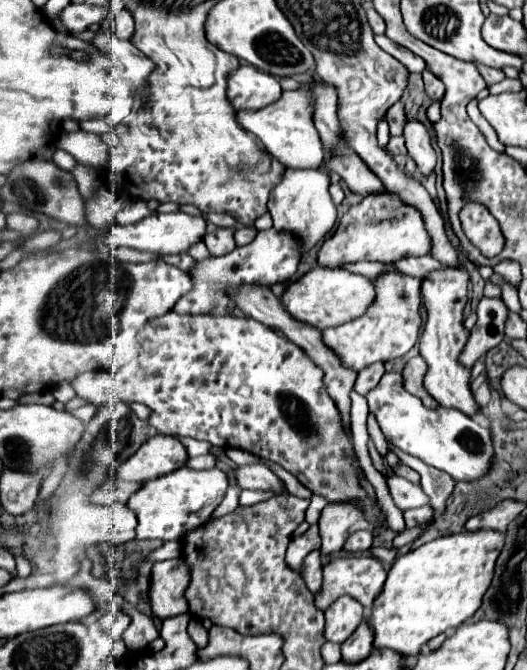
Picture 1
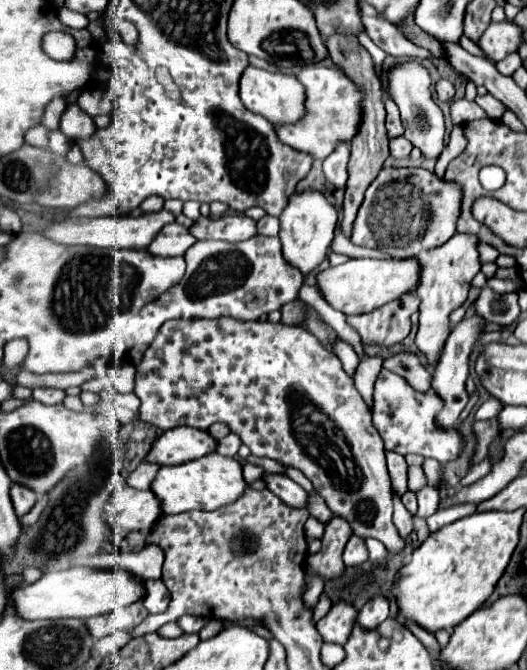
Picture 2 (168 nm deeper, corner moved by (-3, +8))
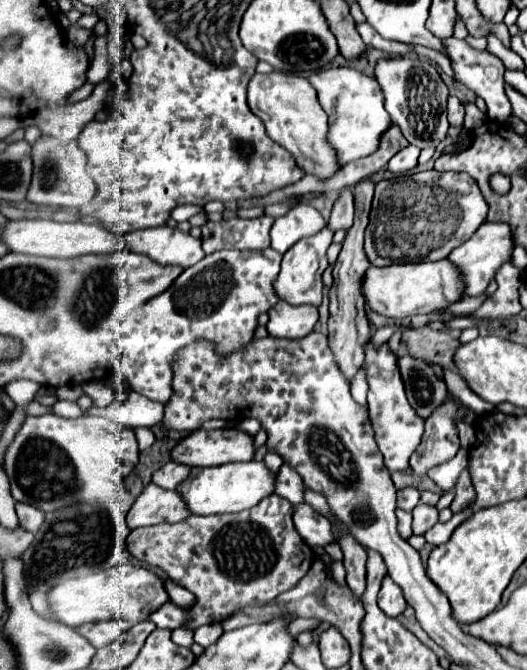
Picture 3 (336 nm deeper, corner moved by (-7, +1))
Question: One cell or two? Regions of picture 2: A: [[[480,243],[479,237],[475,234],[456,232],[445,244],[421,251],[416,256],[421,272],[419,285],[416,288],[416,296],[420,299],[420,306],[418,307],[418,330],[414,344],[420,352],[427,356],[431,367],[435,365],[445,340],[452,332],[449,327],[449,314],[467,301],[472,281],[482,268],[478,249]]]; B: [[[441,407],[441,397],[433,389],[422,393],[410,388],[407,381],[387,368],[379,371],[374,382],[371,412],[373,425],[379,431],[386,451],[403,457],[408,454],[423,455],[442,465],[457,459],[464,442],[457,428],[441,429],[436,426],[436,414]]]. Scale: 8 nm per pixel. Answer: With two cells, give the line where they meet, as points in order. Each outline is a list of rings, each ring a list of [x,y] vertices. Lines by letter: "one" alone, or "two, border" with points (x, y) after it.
A: one
B: one

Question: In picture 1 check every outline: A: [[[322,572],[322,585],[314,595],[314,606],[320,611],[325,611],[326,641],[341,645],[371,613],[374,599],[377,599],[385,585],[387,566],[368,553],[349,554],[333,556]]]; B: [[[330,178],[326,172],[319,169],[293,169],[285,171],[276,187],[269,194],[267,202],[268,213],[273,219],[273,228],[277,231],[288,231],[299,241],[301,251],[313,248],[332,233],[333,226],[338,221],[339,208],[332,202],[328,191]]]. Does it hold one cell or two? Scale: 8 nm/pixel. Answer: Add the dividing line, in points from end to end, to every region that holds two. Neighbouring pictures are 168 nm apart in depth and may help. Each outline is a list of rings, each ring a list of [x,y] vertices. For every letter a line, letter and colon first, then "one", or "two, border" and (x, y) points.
A: two, border (324, 610), (338, 597), (346, 594), (351, 595), (361, 604), (366, 615)
B: one

